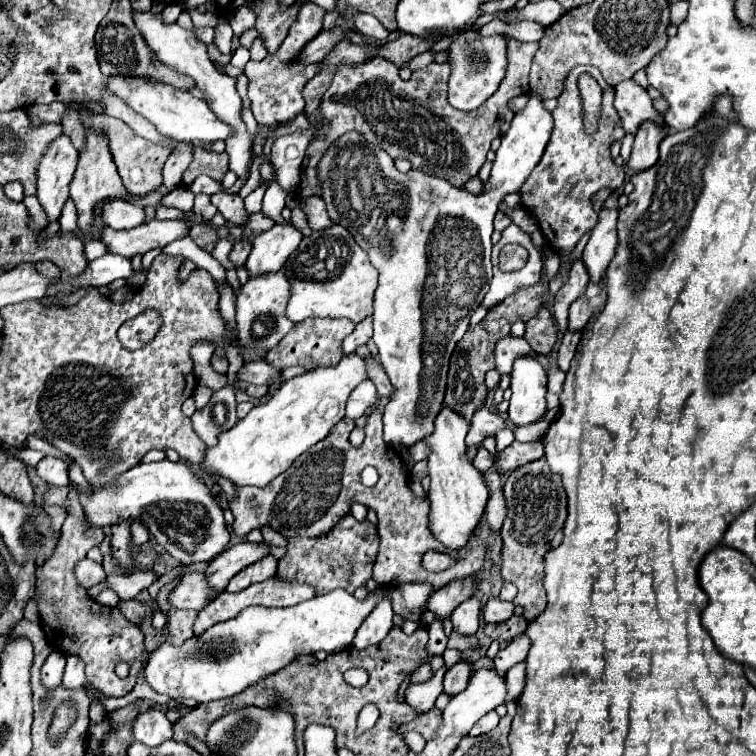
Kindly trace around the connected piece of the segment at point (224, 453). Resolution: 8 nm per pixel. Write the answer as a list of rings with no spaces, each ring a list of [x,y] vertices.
[[[349,353],[343,355],[343,359],[333,367],[317,367],[315,371],[285,381],[269,403],[253,407],[233,429],[219,435],[219,443],[207,449],[201,467],[207,473],[223,475],[237,485],[267,485],[279,473],[289,469],[309,447],[325,439],[345,417],[345,405],[351,391],[369,379],[369,359],[371,357]]]

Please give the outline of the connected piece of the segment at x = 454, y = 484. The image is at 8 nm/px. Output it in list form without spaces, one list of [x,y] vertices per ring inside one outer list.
[[[443,405],[435,417],[435,429],[423,441],[429,445],[429,501],[431,501],[431,531],[447,549],[461,549],[467,543],[469,533],[477,527],[483,509],[487,505],[487,485],[483,485],[481,473],[467,459],[465,435],[469,431],[467,421],[461,415],[455,415]]]

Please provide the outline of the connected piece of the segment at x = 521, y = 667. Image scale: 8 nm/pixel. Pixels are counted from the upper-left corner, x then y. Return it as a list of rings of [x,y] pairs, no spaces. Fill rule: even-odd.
[[[525,661],[513,665],[513,667],[507,671],[507,687],[509,687],[509,691],[507,691],[507,699],[505,699],[505,701],[509,701],[509,699],[517,699],[517,697],[521,695],[521,691],[523,691],[523,683],[525,683],[525,677]]]

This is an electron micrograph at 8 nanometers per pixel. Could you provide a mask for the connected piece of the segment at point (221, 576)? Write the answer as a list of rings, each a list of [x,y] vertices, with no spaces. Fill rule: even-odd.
[[[241,541],[239,545],[233,545],[231,549],[225,549],[219,557],[215,557],[205,575],[209,585],[215,591],[223,591],[229,583],[229,579],[233,575],[237,575],[241,569],[245,569],[247,565],[263,559],[269,553],[271,545],[269,543],[249,543],[249,541]]]

